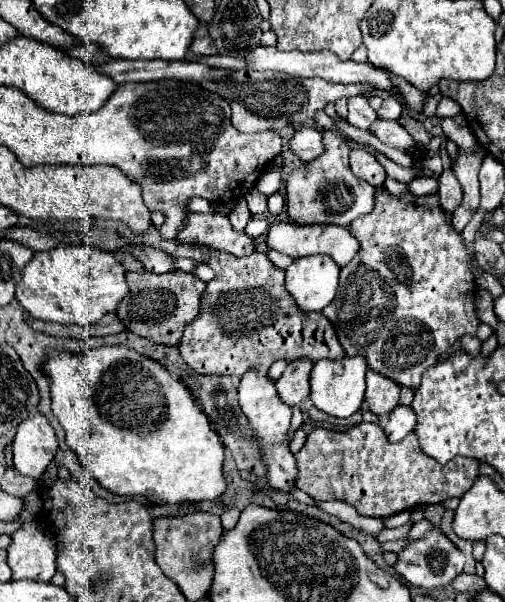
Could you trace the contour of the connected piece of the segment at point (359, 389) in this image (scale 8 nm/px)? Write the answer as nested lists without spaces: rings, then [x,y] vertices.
[[[363,355],[343,357],[343,359],[319,359],[311,371],[311,401],[313,401],[313,405],[335,417],[353,415],[363,403],[365,373],[367,373],[367,359],[363,359]]]

